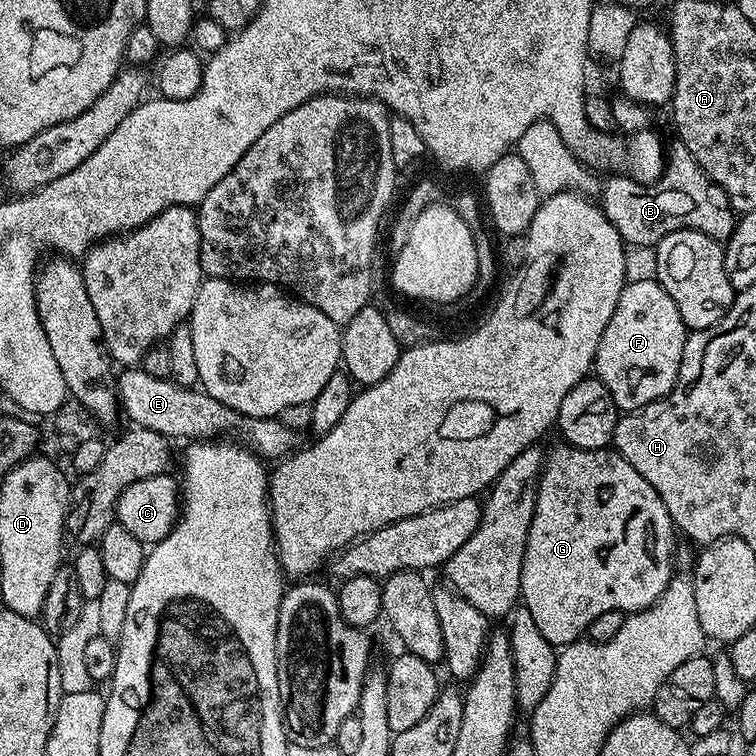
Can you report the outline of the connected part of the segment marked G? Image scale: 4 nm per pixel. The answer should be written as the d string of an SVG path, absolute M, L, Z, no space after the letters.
M567 442L561 445L561 448L547 453L544 470L540 473L534 518L530 522L530 534L526 538L526 554L522 558L522 582L520 583L520 600L523 607L527 608L531 617L534 618L539 633L553 646L572 644L581 639L587 633L594 618L603 611L616 610L631 614L641 612L643 608L649 608L674 578L672 568L674 569L674 553L678 547L678 532L662 498L654 490L654 486L650 486L650 482L646 482L646 478L642 478L642 474L638 474L638 470L630 466L630 462L626 462L626 458L622 458L619 452L608 448L599 448L591 452L585 448L574 448Z

